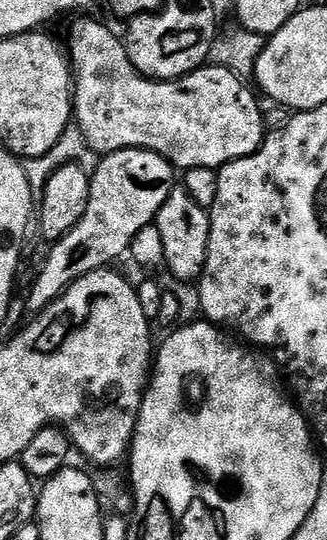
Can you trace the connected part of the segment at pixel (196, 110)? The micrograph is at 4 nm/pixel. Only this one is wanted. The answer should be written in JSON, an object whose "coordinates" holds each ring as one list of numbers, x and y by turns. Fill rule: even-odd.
{"coordinates":[[89,17,72,20,74,23,69,31,67,55,71,60,75,123,81,128,81,135,90,149,98,153,112,153,125,151,128,147,138,147,159,153,177,169,220,169,224,163,254,155,261,148,261,141,267,134,263,107,262,104,257,104,257,99,253,96,254,88,249,88,242,76,222,67,202,65,189,75,182,75,172,81,147,79,131,65,122,36,118,32,116,35,97,19,85,18]]}

